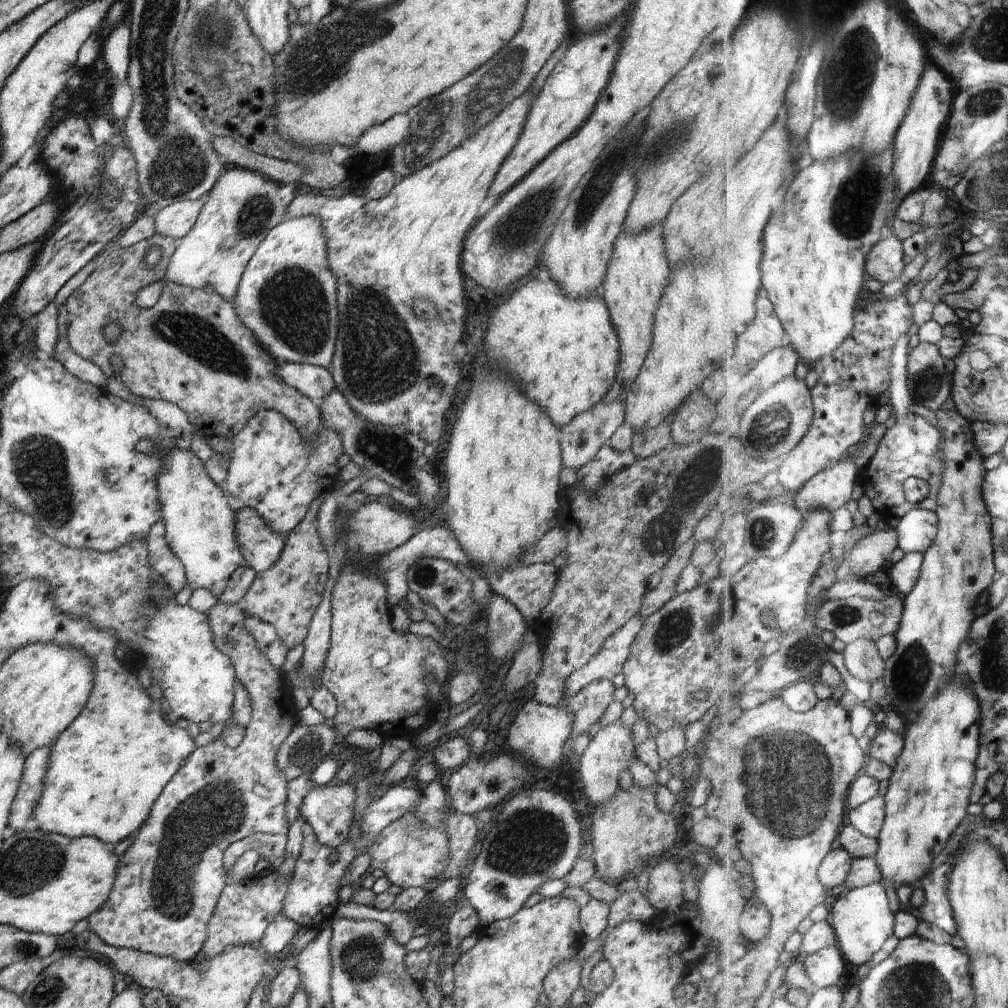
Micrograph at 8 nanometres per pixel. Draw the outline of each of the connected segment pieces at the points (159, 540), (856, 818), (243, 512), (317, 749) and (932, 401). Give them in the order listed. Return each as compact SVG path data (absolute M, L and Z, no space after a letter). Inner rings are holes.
M158 521L148 531L146 544L149 550L149 562L168 588L175 594L186 587L185 568L166 542L164 521Z
M878 796L870 800L866 806L860 806L858 810L849 812L849 823L852 823L860 832L870 838L878 839L887 824L886 798Z
M250 507L235 510L235 534L239 552L244 564L251 566L257 573L268 570L280 556L284 539L273 530L270 530L266 521Z
M323 725L295 726L280 745L276 753L275 765L288 783L298 777L310 776L316 770L316 767L325 760L326 754L332 750L332 747L338 741L339 735L332 727L328 728L328 726Z
M924 341L911 354L910 390L914 400L938 412L952 396L952 380L946 380L946 358L938 346Z

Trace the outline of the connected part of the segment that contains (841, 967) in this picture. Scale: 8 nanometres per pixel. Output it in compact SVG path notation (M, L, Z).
M838 946L824 948L816 954L810 954L810 958L808 958L808 962L805 961L805 964L808 966L812 980L820 988L836 986L842 980L842 974L846 970L846 962L844 962L844 956Z

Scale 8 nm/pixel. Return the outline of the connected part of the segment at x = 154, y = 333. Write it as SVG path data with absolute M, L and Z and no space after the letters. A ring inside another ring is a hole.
M154 233L150 238L146 240L142 240L142 242L138 242L134 246L129 246L128 248L120 246L118 243L110 242L96 257L97 267L94 272L88 277L88 280L75 290L72 294L67 294L67 310L68 310L68 342L72 347L72 350L81 356L83 359L92 361L96 366L99 366L104 374L108 378L118 377L135 395L138 397L142 397L143 399L156 399L168 401L169 403L175 404L180 410L184 411L186 418L190 421L190 424L195 426L196 430L204 430L204 432L208 432L208 434L216 434L216 436L226 436L226 438L231 439L238 434L240 430L245 427L245 424L258 412L262 409L274 409L275 411L280 411L280 414L283 414L288 420L291 420L294 423L294 426L297 426L298 432L300 436L311 445L317 441L318 433L321 431L321 427L323 426L321 422L321 412L319 411L319 407L315 405L313 400L310 400L307 396L304 396L301 392L298 392L295 388L288 386L277 374L277 366L274 366L274 359L261 348L260 342L257 341L257 338L252 334L251 330L247 330L247 328L242 324L242 321L236 316L236 311L234 310L233 303L230 300L226 300L220 293L216 291L210 291L209 289L193 289L192 287L185 287L184 285L179 285L173 283L172 281L168 281L166 278L166 269L172 256L172 253L176 250L176 247L179 245L179 239L173 239L172 237L167 237L166 235L162 236L160 233ZM151 245L159 246L162 251L162 257L158 264L155 266L149 266L144 260L144 256L146 256L146 252ZM154 282L163 282L163 290L162 294L159 297L159 300L156 304L150 308L143 309L141 307L137 307L134 304L136 291L144 288L144 286L148 286L149 284L154 284ZM175 298L182 299L182 303L178 304L175 301ZM110 322L116 322L120 327L120 335L115 337L112 342L106 340L104 337L104 328L110 324ZM240 352L252 352L254 354L254 358L256 360L266 360L266 374L258 374L252 366L248 368L246 366L246 362L244 362L244 358L242 358L242 354ZM112 356L120 356L122 358L122 362L124 362L124 369L120 372L120 375L116 374L112 369L112 364L110 363L110 358Z

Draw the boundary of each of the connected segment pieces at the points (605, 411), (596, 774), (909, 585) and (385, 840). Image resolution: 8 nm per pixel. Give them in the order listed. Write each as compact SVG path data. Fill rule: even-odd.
M623 398L615 400L611 404L600 402L589 411L575 416L572 422L560 429L560 450L563 466L575 471L586 466L604 445L609 444L612 434L618 430L618 426L624 423L624 419L625 404Z
M620 719L602 727L591 738L584 754L581 754L579 773L583 783L583 792L594 808L598 805L605 805L614 798L616 790L619 789L620 775L624 771L628 771L630 760L635 756L635 747L631 728L622 725Z
M906 553L902 562L892 566L892 591L908 596L919 583L924 561L922 553Z
M407 812L384 828L367 850L366 853L372 854L369 871L380 868L396 891L408 887L423 888L444 872L449 853L448 843L443 825L426 829L414 812Z

